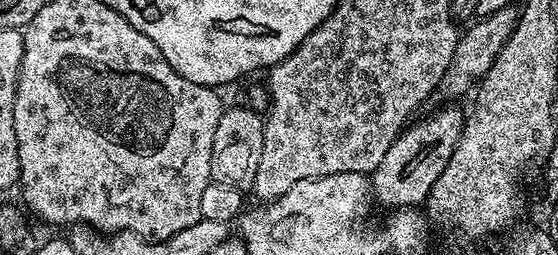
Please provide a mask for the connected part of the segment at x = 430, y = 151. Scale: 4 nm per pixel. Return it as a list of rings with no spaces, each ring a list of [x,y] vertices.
[[[444,105],[437,115],[420,119],[413,127],[411,124],[397,135],[394,145],[386,149],[386,157],[382,157],[370,172],[370,191],[375,202],[377,199],[387,209],[419,208],[427,204],[430,189],[442,175],[442,169],[446,167],[464,128],[465,112],[452,106],[456,105]]]

